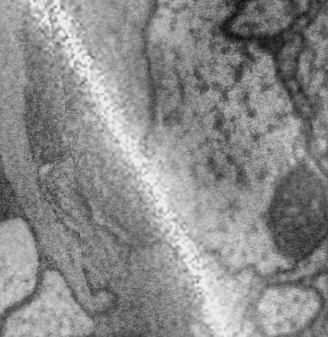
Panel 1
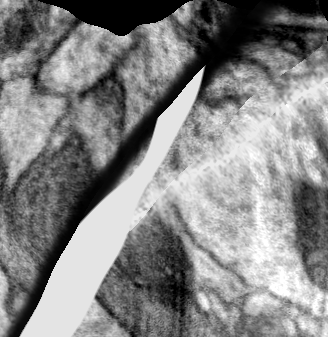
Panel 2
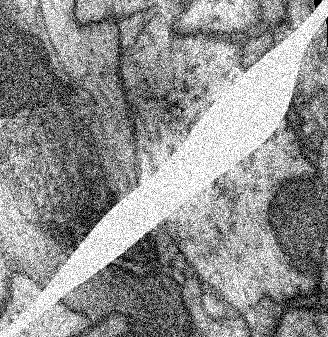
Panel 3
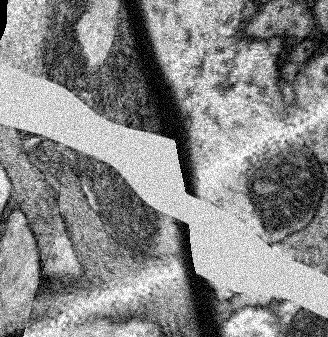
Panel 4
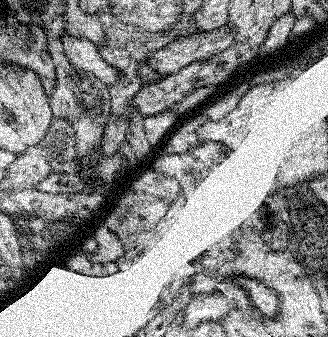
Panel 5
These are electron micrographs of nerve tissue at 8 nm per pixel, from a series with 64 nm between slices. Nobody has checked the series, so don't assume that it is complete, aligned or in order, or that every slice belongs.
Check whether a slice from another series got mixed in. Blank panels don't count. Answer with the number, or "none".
5

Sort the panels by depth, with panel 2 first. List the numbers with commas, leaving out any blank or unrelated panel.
2, 4, 1, 3

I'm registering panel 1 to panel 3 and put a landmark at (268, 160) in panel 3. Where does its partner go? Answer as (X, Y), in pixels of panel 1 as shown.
(276, 153)

